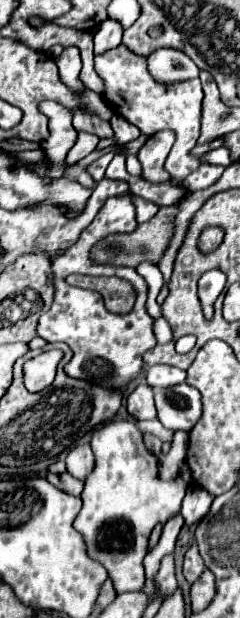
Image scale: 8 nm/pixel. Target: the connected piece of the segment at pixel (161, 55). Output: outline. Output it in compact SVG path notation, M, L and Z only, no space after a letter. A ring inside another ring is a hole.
M158 48L146 56L150 76L160 84L178 84L198 78L198 66L176 48Z

